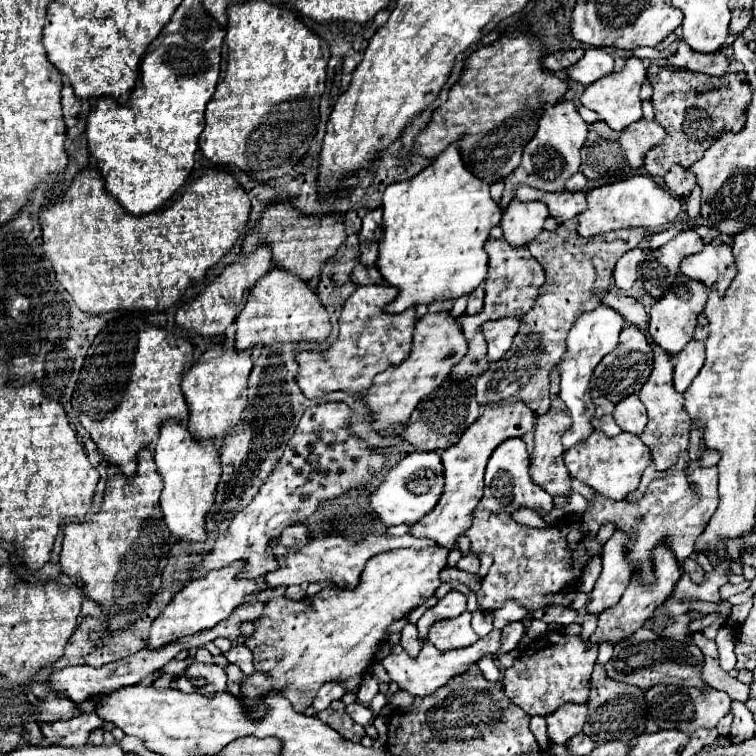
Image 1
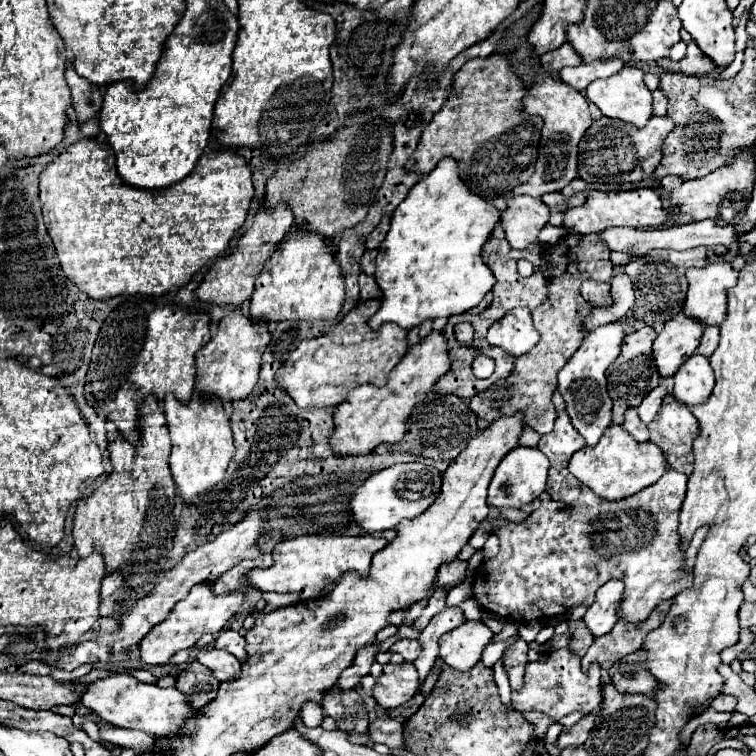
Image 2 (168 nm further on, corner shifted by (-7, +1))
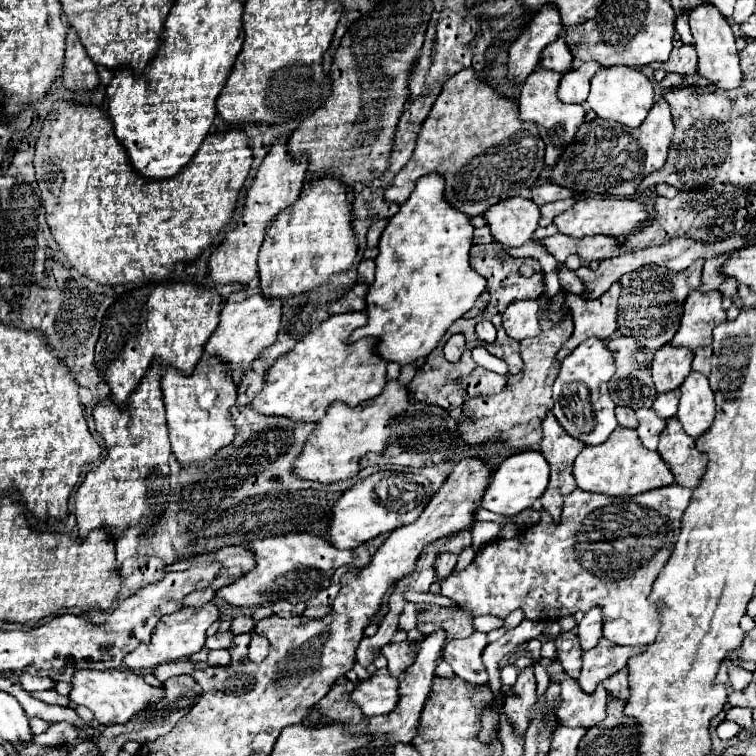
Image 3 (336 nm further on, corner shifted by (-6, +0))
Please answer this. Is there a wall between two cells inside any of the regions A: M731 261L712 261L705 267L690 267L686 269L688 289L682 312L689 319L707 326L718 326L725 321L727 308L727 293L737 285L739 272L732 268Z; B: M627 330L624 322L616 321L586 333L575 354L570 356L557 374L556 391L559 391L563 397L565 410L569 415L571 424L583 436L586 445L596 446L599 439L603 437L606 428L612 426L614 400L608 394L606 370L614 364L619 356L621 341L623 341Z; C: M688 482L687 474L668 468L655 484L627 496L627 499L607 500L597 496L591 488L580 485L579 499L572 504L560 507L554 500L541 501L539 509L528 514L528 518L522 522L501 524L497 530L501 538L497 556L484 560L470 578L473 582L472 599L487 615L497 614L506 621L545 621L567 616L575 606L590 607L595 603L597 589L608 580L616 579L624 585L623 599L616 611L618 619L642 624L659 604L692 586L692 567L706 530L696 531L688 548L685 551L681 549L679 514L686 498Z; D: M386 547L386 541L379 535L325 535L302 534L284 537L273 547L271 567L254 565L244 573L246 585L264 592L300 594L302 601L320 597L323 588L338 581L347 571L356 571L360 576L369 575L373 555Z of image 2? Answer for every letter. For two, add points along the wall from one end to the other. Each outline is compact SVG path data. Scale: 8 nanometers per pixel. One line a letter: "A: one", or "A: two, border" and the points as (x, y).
A: one
B: one
C: one
D: one

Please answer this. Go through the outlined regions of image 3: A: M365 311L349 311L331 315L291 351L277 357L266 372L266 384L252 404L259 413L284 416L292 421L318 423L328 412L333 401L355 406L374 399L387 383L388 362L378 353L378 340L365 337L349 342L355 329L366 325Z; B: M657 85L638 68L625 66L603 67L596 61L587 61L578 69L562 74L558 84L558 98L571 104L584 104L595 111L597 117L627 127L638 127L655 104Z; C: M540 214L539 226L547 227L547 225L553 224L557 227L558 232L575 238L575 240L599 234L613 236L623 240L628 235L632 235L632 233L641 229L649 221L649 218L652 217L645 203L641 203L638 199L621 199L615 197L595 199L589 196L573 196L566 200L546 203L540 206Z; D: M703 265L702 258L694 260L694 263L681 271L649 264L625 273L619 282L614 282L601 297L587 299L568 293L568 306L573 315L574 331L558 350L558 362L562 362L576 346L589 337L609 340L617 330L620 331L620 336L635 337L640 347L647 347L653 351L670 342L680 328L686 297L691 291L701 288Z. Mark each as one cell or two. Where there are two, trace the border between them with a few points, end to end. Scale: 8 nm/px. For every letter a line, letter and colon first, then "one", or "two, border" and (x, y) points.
A: one
B: two, border (605, 68), (602, 68), (591, 77), (589, 91), (584, 103)
C: two, border (580, 197), (572, 206), (560, 212), (552, 220), (553, 223)
D: two, border (619, 281), (621, 289), (617, 306), (617, 329)

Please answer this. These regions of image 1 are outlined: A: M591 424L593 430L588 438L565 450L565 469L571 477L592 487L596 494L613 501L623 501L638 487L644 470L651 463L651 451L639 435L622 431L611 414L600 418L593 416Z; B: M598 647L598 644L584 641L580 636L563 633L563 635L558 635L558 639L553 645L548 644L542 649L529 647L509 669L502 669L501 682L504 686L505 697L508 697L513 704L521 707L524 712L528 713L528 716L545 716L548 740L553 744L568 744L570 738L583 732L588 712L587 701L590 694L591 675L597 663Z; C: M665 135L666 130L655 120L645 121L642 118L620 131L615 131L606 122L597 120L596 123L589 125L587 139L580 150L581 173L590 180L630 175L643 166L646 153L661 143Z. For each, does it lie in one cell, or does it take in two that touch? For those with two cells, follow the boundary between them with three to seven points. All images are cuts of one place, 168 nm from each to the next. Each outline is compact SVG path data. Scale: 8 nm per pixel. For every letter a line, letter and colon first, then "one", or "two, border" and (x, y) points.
A: two, border (593, 430), (600, 430), (608, 436), (613, 436), (621, 431)
B: two, border (586, 704), (576, 702), (564, 703), (545, 716)
C: one

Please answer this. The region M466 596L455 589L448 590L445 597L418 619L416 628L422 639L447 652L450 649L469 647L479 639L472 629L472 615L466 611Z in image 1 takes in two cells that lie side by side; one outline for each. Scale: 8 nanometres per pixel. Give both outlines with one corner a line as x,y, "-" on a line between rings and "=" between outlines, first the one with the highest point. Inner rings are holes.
448,590
445,597
438,600
433,607
426,609
426,612
418,619
416,628
419,636
426,639
429,627
435,624
436,621
460,616
461,613
466,611
466,599
466,596
461,591
=
464,611
458,617
436,621
429,627
426,639
441,652
469,647
479,639
470,625
471,619
471,612

